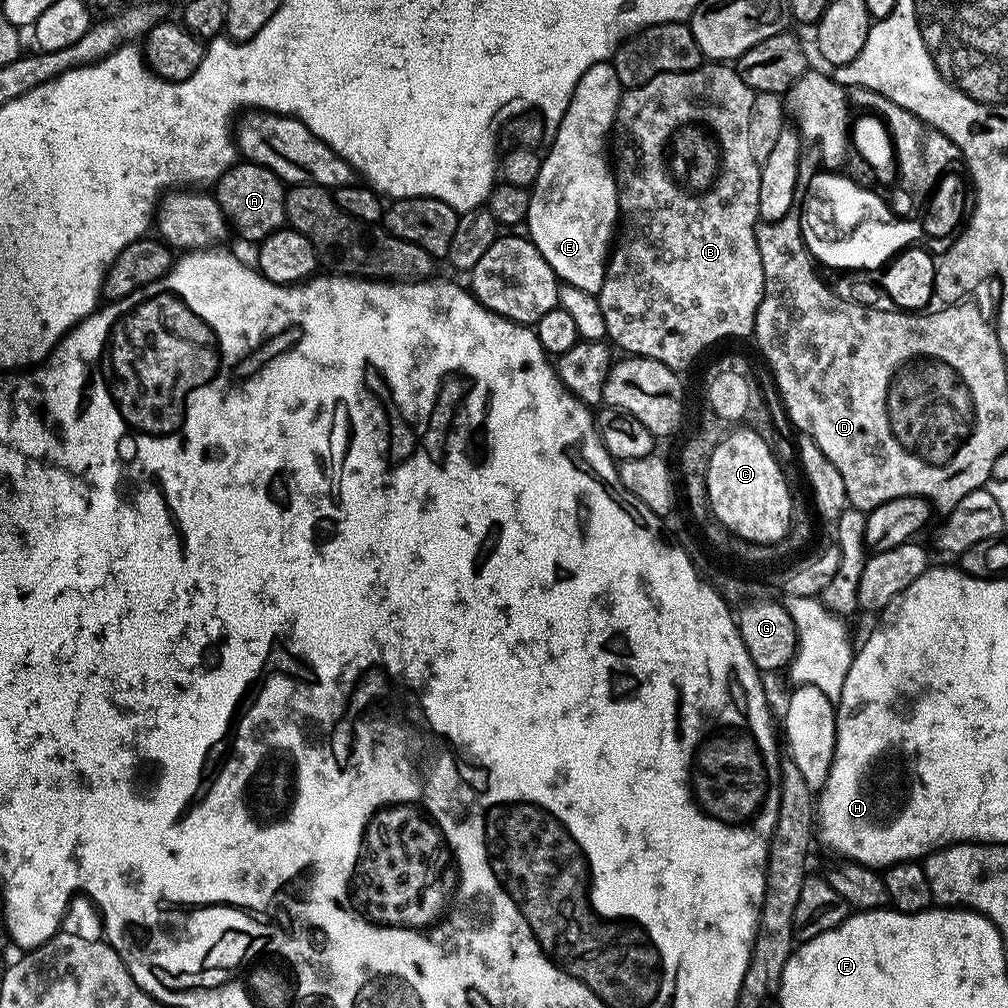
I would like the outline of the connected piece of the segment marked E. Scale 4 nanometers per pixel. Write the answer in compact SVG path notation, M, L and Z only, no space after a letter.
M611 62L590 66L590 70L586 70L582 78L578 78L578 86L574 86L570 106L566 106L566 114L562 114L562 122L551 137L552 145L551 140L547 145L548 153L543 153L538 178L532 183L528 197L527 239L532 241L542 258L550 262L557 280L593 294L599 294L602 290L610 249L613 247L620 219L616 174L610 159L610 137L614 132L621 95L618 74Z

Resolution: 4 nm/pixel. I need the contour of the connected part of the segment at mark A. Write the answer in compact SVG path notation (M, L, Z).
M237 162L221 174L214 185L214 195L220 204L225 220L231 231L237 232L244 240L259 242L286 224L286 185L261 164Z

